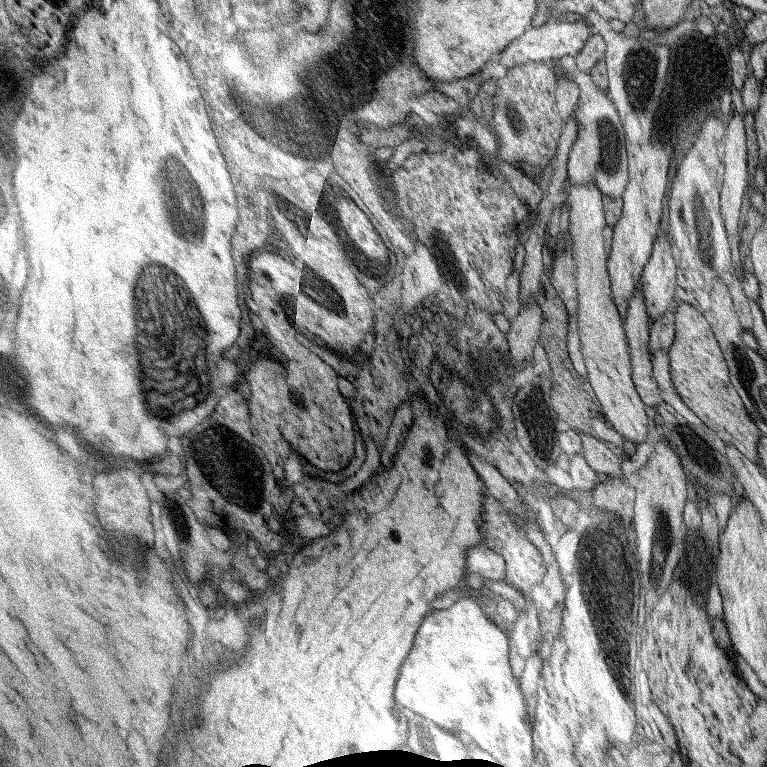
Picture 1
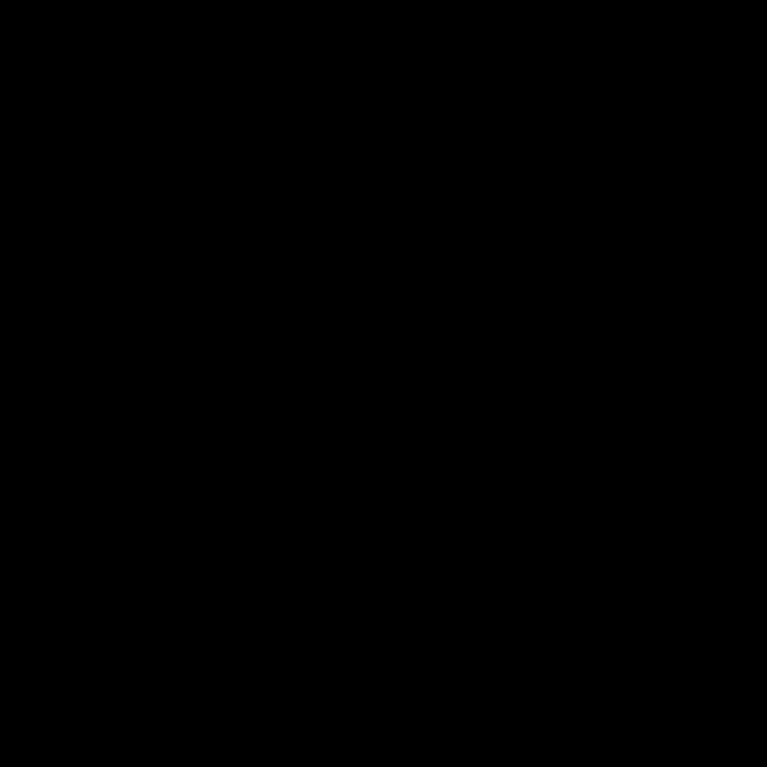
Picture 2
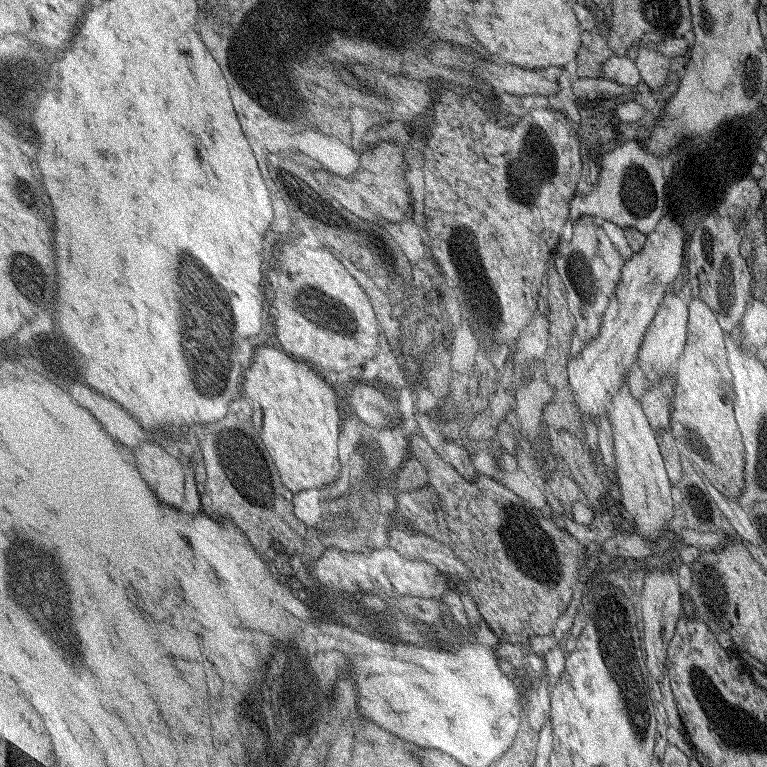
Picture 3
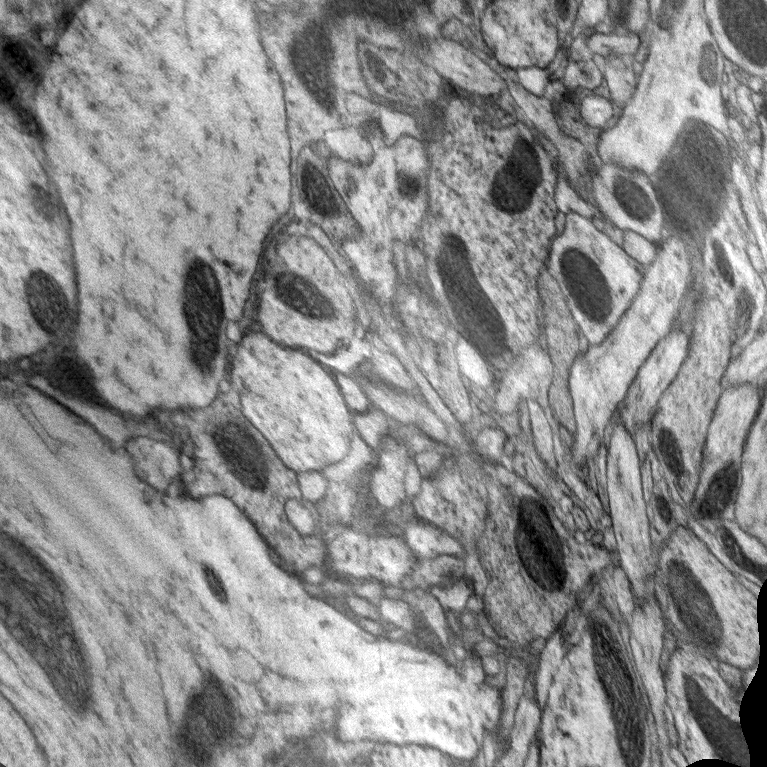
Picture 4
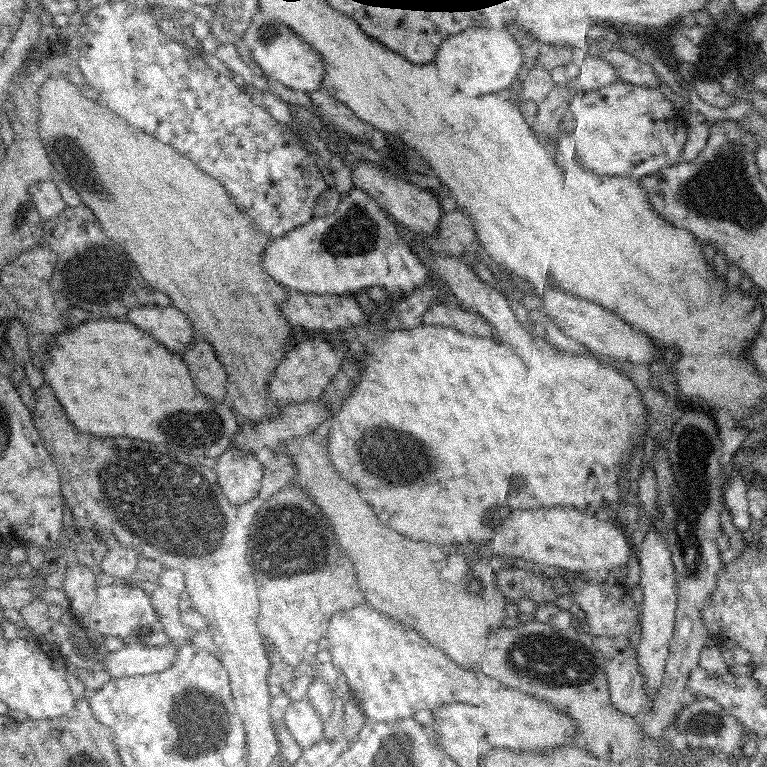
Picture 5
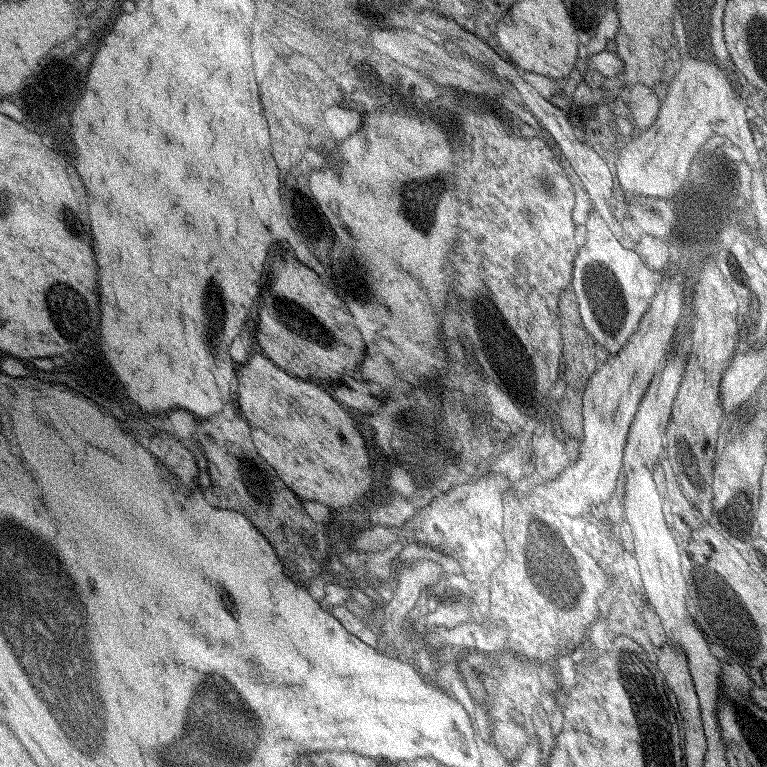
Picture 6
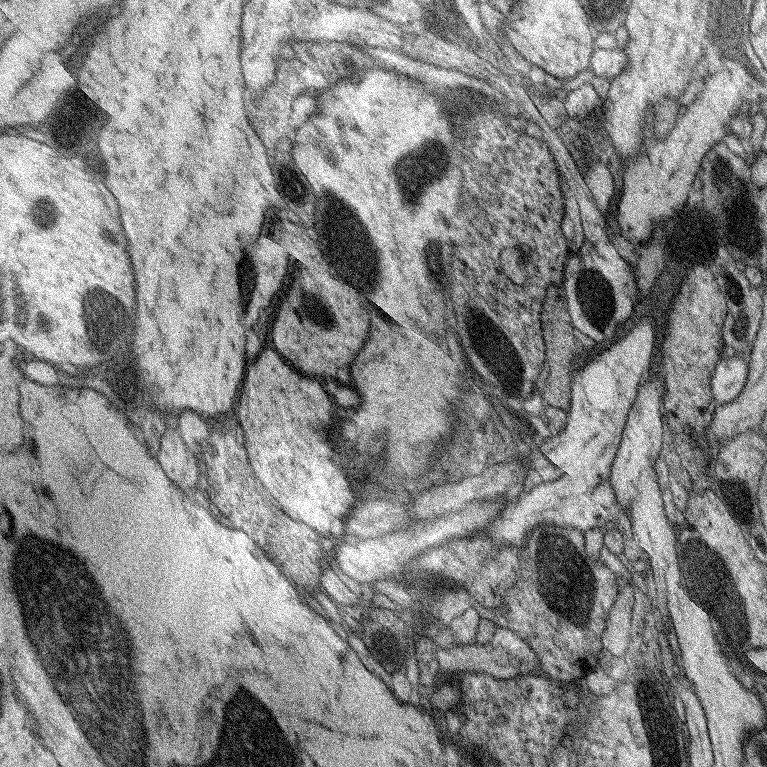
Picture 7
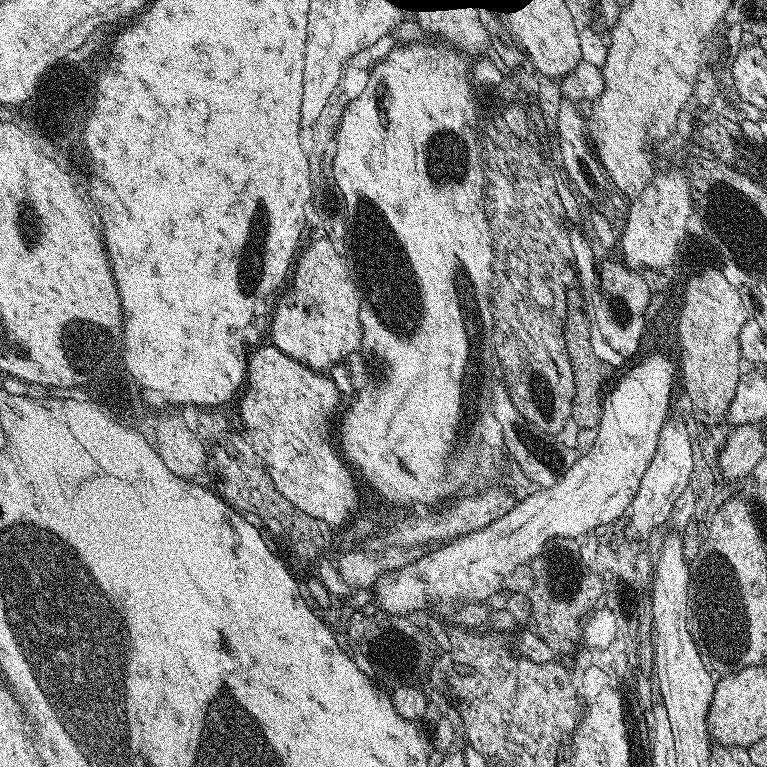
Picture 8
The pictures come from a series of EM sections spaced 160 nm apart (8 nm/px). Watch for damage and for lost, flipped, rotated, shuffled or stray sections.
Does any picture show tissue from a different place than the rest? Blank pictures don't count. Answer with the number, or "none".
5

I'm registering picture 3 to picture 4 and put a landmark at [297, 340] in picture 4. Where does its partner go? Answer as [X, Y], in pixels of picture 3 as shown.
[318, 361]

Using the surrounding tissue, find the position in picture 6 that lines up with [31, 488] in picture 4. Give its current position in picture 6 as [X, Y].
[49, 479]

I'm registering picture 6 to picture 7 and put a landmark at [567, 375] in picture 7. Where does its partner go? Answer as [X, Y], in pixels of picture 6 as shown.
[585, 396]

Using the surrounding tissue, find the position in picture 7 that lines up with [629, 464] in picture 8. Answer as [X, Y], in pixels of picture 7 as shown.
[607, 453]

